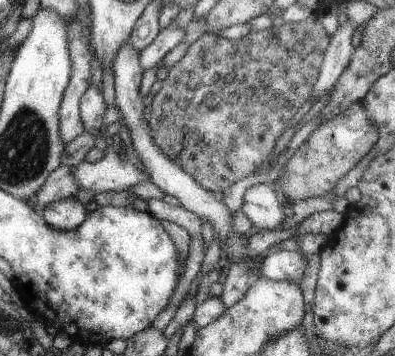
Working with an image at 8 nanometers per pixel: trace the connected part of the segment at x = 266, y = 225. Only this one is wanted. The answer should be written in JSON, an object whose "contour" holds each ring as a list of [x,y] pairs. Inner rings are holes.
{"contour":[[[268,184],[251,185],[243,193],[240,210],[257,229],[278,229],[284,220],[283,205]]]}

